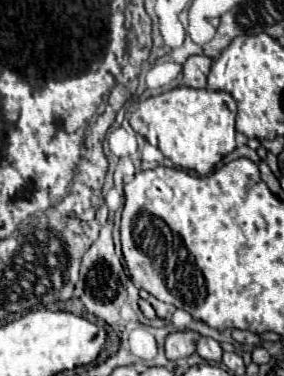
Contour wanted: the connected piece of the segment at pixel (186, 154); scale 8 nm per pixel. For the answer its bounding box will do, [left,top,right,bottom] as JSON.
[147,87,235,175]

